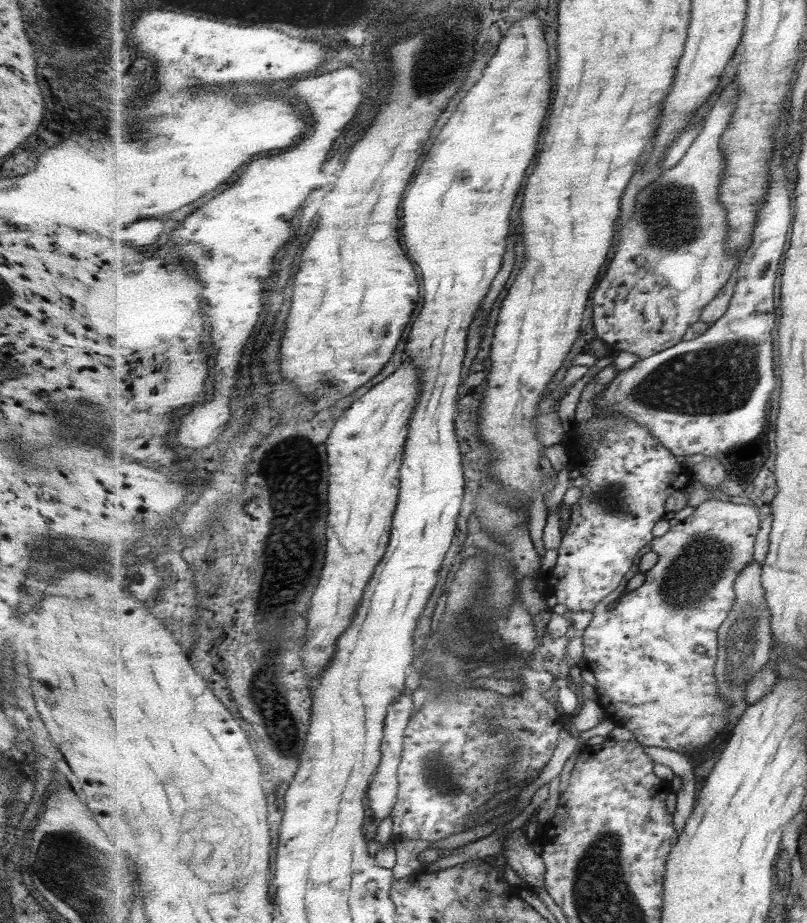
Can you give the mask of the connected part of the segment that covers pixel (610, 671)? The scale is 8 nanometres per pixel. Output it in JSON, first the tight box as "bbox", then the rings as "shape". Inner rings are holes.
{"bbox":[582,498,763,756],"shape":[[[725,498],[705,501],[685,520],[642,549],[640,556],[647,552],[657,553],[655,566],[644,574],[639,566],[633,566],[621,586],[594,608],[592,621],[582,635],[586,668],[598,680],[595,687],[597,702],[606,712],[607,719],[628,729],[641,744],[693,756],[727,728],[730,706],[719,698],[715,678],[719,654],[717,630],[728,620],[737,600],[737,592],[733,590],[737,578],[755,562],[755,538],[763,530],[762,511],[763,508],[725,501]],[[609,604],[616,604],[615,608],[609,609]],[[697,646],[703,646],[705,652],[699,654]]]}

